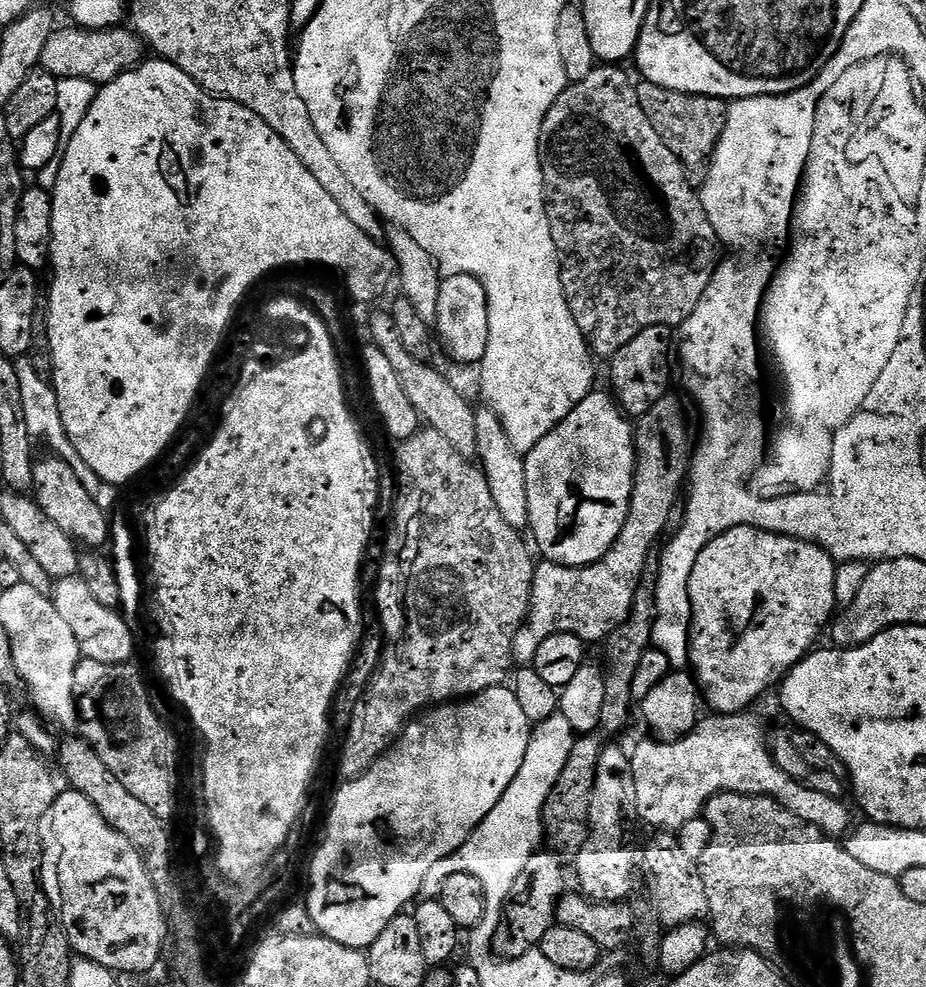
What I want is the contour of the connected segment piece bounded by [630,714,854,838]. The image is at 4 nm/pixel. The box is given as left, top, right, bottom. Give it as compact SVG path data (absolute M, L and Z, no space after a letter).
M712 714L709 720L701 719L692 733L681 740L662 741L655 738L644 740L636 749L631 749L632 773L634 774L634 803L636 815L641 821L653 824L656 830L680 830L704 811L704 805L720 792L737 792L743 796L770 796L786 810L790 810L802 822L814 825L829 838L840 838L853 827L854 819L848 813L843 799L822 794L807 783L795 780L786 770L776 765L772 757L769 737L764 737L760 720L752 714Z

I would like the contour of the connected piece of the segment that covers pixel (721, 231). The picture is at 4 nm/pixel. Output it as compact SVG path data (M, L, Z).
M799 88L797 92L788 92L785 96L751 96L728 104L728 121L720 145L716 147L716 155L710 161L708 174L703 177L704 188L701 187L699 193L710 224L714 226L717 241L739 250L742 256L753 255L758 242L776 239L780 226L789 227L794 219L818 115L818 104L812 101L810 93L808 88Z

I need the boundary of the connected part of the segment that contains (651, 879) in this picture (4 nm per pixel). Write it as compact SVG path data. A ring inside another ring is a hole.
M673 834L662 844L655 844L649 839L645 843L644 852L642 848L644 880L648 883L648 892L656 906L656 916L668 930L703 921L709 915L706 886L702 883L697 861L680 845L679 838L679 835Z

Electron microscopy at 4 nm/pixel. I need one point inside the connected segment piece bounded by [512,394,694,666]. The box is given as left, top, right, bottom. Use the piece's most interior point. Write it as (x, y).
(590, 602)

